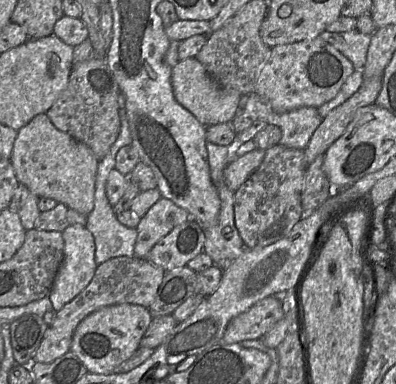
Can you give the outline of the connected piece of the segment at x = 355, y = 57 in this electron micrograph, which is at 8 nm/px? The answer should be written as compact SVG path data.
M325 30L318 37L347 57L353 63L355 70L364 73L371 35L362 34L357 30L342 33L331 33Z

